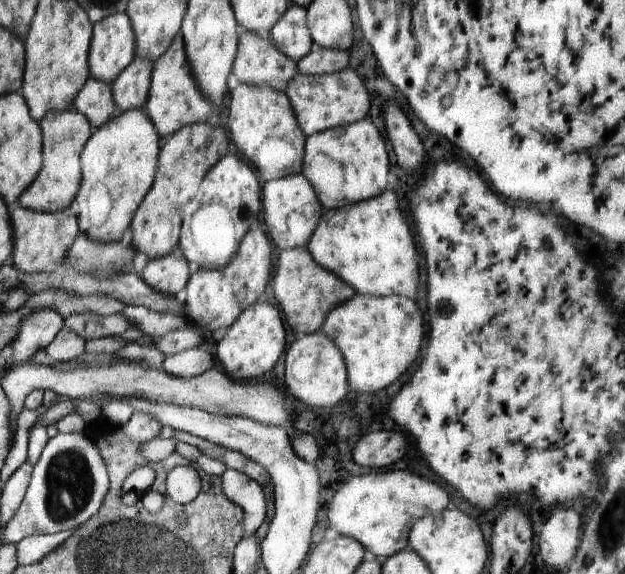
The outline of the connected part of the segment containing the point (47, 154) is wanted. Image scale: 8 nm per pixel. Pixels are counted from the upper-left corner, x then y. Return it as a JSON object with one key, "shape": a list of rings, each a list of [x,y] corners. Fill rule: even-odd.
{"shape":[[[69,109],[48,111],[39,122],[42,131],[43,167],[33,183],[19,196],[22,208],[40,212],[58,212],[74,207],[74,199],[82,182],[81,152],[91,137],[90,121],[81,112]]]}

